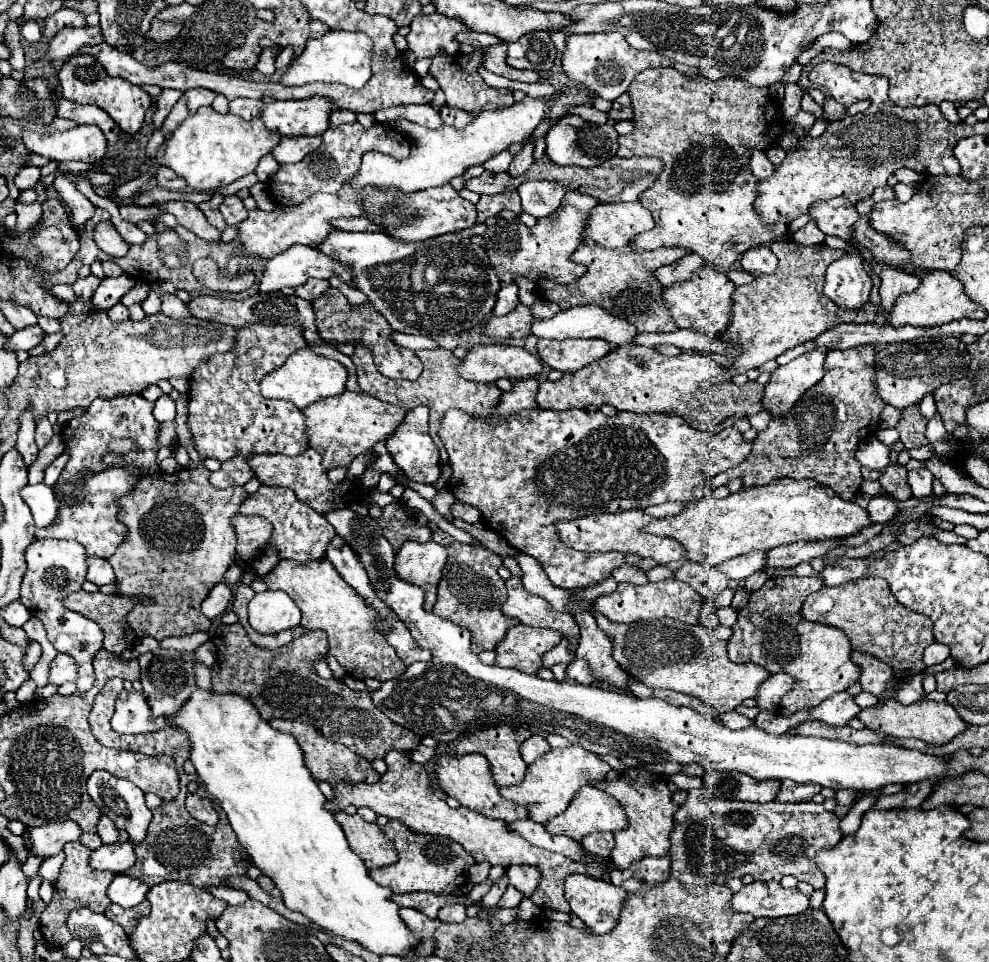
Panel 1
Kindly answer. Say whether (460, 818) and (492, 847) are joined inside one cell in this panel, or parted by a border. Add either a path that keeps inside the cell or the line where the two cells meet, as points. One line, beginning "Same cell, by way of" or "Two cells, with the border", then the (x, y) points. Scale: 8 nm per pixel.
Same cell, by way of (467, 827)

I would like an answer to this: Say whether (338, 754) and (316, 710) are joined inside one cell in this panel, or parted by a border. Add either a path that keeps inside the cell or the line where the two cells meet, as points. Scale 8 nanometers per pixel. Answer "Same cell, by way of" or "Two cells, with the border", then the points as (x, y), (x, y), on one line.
Two cells, with the border (269, 722), (272, 719), (280, 718), (307, 723), (320, 731), (328, 741), (341, 743), (348, 747), (350, 751), (361, 755), (364, 759), (371, 762)

